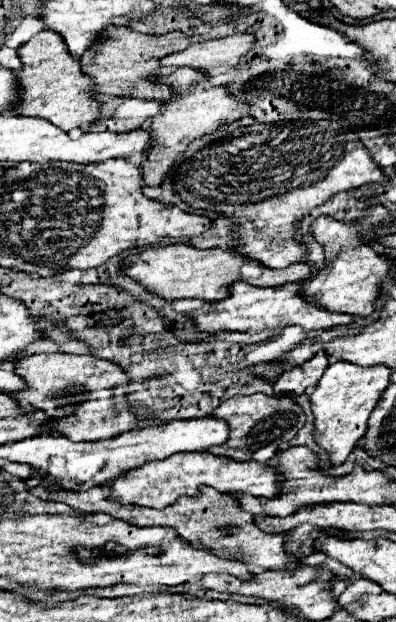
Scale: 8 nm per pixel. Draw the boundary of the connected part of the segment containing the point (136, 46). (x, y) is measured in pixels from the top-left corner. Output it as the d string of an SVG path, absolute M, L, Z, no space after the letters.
M107 25L97 41L83 53L81 71L93 79L93 95L115 95L115 97L137 97L137 99L153 99L165 101L173 95L173 89L165 89L165 85L157 85L151 81L153 73L159 69L161 57L181 51L189 45L189 37L181 31L173 31L167 35L145 35L137 33L125 25Z

